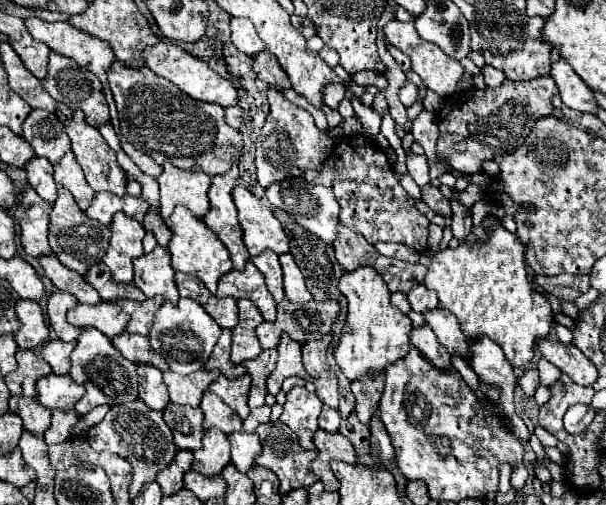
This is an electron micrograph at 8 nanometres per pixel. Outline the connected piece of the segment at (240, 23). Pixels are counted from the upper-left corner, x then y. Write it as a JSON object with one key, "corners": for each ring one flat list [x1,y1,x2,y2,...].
{"corners":[[230,19,230,29,232,29,232,43,238,51,254,57,266,49,262,39,258,39,258,31,254,29,250,19]]}

